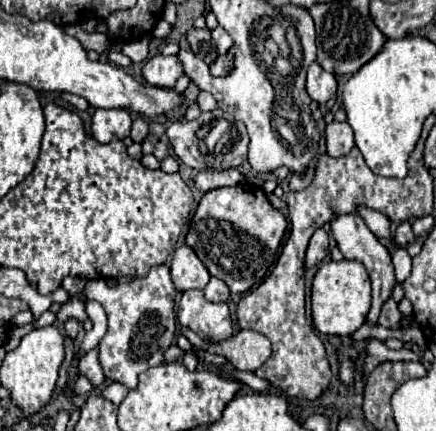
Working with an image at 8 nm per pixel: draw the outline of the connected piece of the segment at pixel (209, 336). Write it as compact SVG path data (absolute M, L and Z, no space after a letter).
M199 289L183 293L177 319L181 325L191 327L201 339L209 343L219 343L233 335L233 321L227 303L207 301Z

